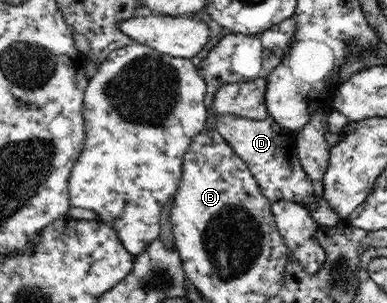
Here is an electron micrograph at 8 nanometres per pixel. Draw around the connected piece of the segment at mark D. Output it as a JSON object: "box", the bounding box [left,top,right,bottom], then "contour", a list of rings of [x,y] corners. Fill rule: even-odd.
{"box":[214,116,343,228],"contour":[[[270,116],[260,121],[246,117],[217,117],[214,120],[216,120],[214,125],[218,134],[222,135],[222,138],[230,143],[230,146],[234,148],[234,153],[246,163],[248,169],[256,178],[261,192],[271,203],[276,203],[276,201],[292,201],[301,205],[322,226],[330,226],[332,228],[343,221],[338,214],[334,213],[334,210],[330,209],[330,203],[326,202],[325,184],[322,178],[315,178],[312,181],[309,178],[309,174],[301,168],[301,161],[298,159],[296,146],[298,130],[288,130],[282,127],[282,125],[278,125]]]}

